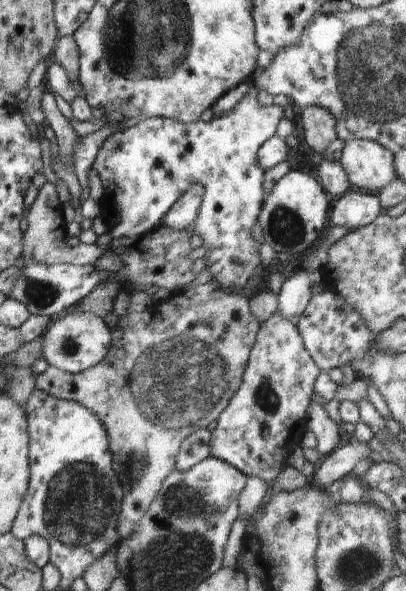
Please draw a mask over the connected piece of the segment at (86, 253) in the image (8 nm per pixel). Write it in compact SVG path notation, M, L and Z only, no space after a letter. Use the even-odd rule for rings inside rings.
M48 181L39 189L34 203L26 216L28 228L24 231L24 266L34 263L44 263L47 265L73 264L82 266L92 266L103 253L97 244L88 245L81 243L80 246L70 247L67 244L66 222L63 215L64 204L58 200L56 187Z

